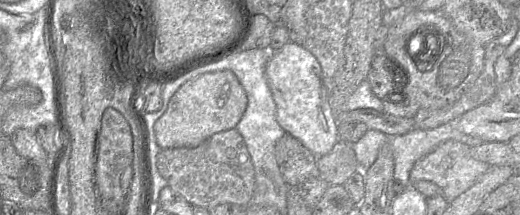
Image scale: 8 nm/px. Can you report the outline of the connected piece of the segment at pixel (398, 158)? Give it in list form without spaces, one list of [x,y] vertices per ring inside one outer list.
[[[446,123],[431,130],[414,129],[406,134],[390,137],[395,181],[402,186],[409,186],[414,164],[448,140],[461,142],[469,147],[485,143],[480,138],[461,132],[454,123]]]

